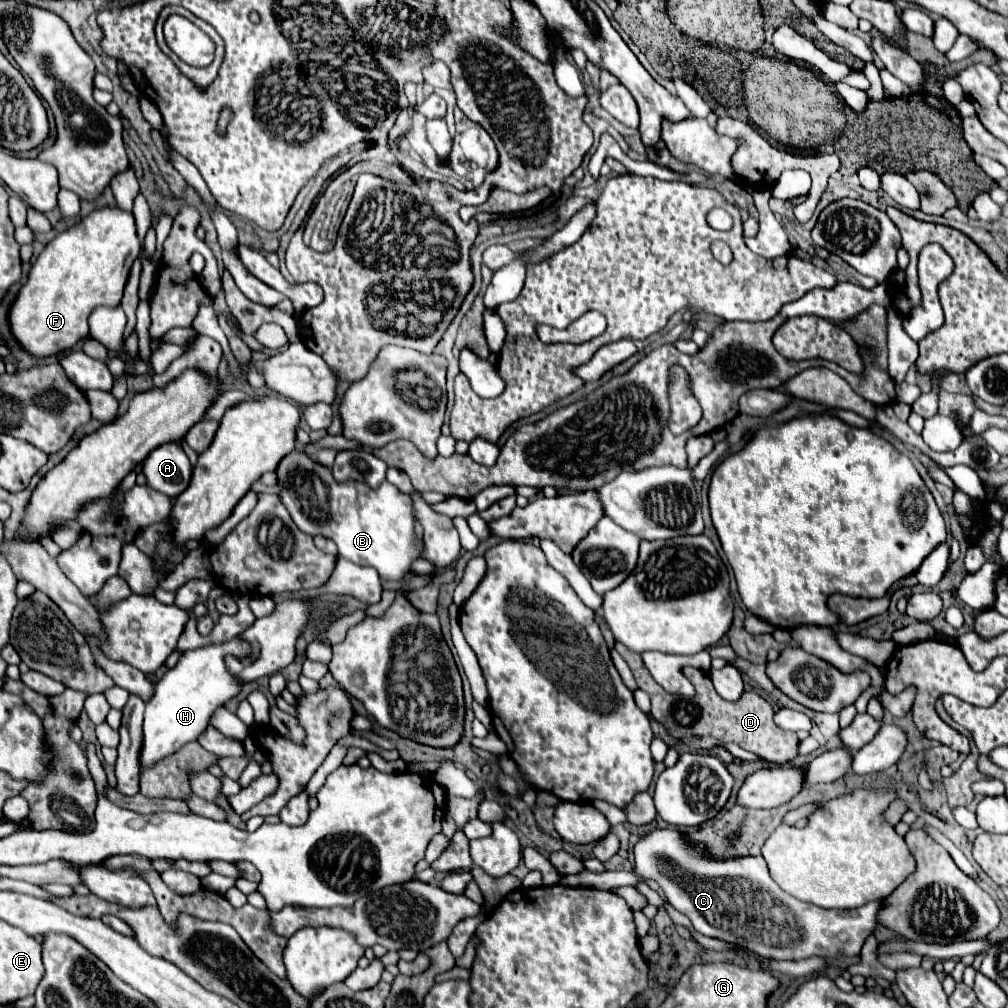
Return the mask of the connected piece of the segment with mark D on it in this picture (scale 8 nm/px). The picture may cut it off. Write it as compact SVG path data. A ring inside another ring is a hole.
M616 643L616 651L624 657L628 667L632 669L638 687L650 695L652 717L656 721L660 721L672 737L682 739L682 737L690 737L690 735L710 735L722 743L736 743L740 747L744 747L746 751L752 751L752 753L768 759L770 763L778 763L778 765L784 765L798 755L796 733L784 731L774 723L772 705L766 699L762 699L758 693L748 691L742 695L742 699L738 703L726 703L714 691L714 685L708 679L708 675L704 671L692 667L692 669L688 669L688 679L692 681L696 695L692 695L692 697L670 695L670 693L662 691L662 687L658 687L658 683L652 679L652 675L648 673L648 669L642 663L642 657L638 653L626 649L622 643Z

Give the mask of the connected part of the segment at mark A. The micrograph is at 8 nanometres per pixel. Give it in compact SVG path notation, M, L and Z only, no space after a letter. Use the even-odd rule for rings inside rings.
M172 441L156 447L144 459L142 473L152 489L168 497L178 497L190 483L192 463L182 445Z

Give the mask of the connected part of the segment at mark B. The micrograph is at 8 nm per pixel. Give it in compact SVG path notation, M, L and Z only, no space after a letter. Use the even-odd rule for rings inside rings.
M302 451L288 453L276 473L282 487L280 499L300 531L330 537L338 545L340 557L362 567L374 567L382 581L402 581L412 575L412 563L420 559L424 551L424 543L414 531L412 495L402 493L388 481L378 489L370 489L364 483L334 483L334 479L330 479L330 469L322 467ZM312 475L328 487L326 505L316 503Z

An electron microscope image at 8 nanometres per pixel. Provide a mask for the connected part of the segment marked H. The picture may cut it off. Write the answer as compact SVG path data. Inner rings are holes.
M234 637L222 645L210 645L202 649L190 649L154 687L152 699L146 703L144 713L144 737L140 749L140 773L154 767L164 757L178 751L206 729L212 713L240 693L242 683L232 677L224 667L224 655L244 657L248 655L248 645Z

